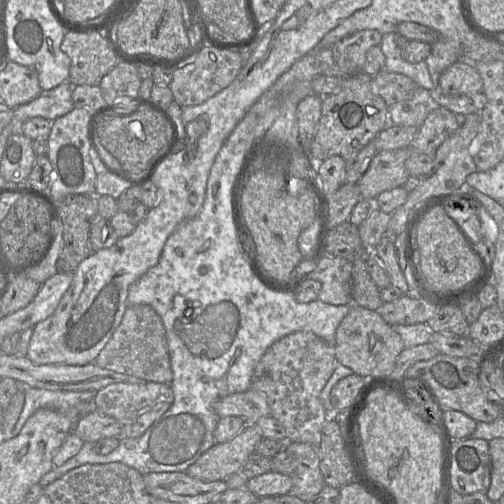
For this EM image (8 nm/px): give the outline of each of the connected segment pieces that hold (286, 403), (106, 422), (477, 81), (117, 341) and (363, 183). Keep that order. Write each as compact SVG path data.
M310 331L291 333L271 345L252 376L251 389L265 393L271 416L278 420L287 434L287 442L319 445L328 412L320 400L320 393L335 369L335 353Z
M94 410L77 422L73 432L84 442L96 443L103 438L120 437L121 426L115 418Z
M459 60L443 71L438 88L450 95L475 94L482 92L483 81L475 67Z
M147 304L129 305L111 339L94 363L115 372L133 375L146 381L171 384L173 372L161 317Z
M411 145L378 152L357 183L361 198L374 200L384 191L403 186L409 177L405 161L411 153Z

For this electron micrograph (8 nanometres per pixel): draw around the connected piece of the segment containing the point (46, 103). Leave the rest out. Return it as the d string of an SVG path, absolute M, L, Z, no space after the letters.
M67 80L52 89L42 90L34 100L13 109L15 122L21 124L32 117L54 121L69 113L74 109L72 101L74 86L76 85Z

